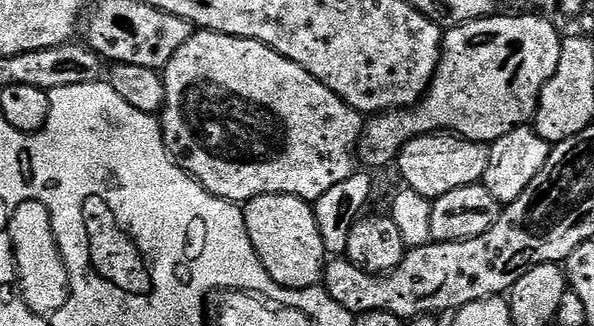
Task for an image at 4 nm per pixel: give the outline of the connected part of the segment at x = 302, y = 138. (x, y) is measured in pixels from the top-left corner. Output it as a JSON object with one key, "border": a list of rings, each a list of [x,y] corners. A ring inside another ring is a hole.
{"border":[[[193,31],[186,46],[181,46],[178,54],[174,54],[174,58],[170,58],[168,65],[162,69],[162,77],[165,98],[158,119],[164,132],[164,144],[168,148],[168,153],[183,172],[193,176],[205,190],[218,198],[247,202],[259,196],[299,196],[302,200],[315,202],[318,198],[322,198],[322,194],[326,194],[326,190],[338,186],[338,182],[346,182],[346,178],[350,178],[352,173],[357,171],[358,145],[362,131],[361,113],[356,112],[342,98],[338,98],[338,94],[334,94],[334,90],[327,88],[318,78],[302,70],[302,66],[282,58],[282,54],[270,50],[270,46],[262,42],[234,38],[217,32]]]}

